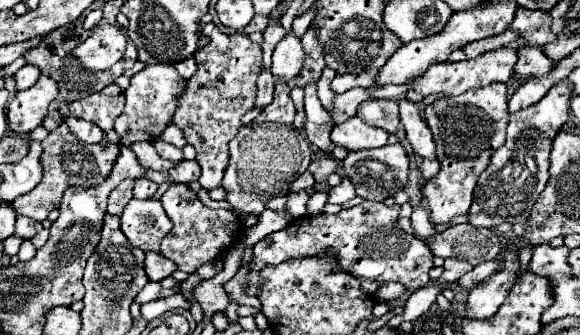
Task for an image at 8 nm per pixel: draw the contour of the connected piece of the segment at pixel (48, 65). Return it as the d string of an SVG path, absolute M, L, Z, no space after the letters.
M79 17L75 23L69 23L67 27L59 27L57 31L49 33L47 37L43 37L43 41L41 41L37 47L29 49L29 51L23 55L29 65L39 67L39 71L41 71L43 75L51 75L51 77L59 83L59 95L51 101L49 113L47 113L47 117L43 119L43 127L49 129L49 131L53 131L55 127L59 127L59 125L63 123L63 117L59 115L59 107L61 107L61 105L71 103L71 101L75 101L75 99L81 99L81 97L89 95L91 91L99 91L99 89L111 85L119 75L123 75L125 69L133 67L133 63L137 61L137 51L135 51L133 43L129 43L127 49L125 49L123 59L121 59L119 63L115 63L113 67L109 67L109 69L105 69L105 71L95 71L93 75L79 73L79 71L85 71L85 69L81 69L81 65L73 59L71 49L73 49L75 45L79 45L81 41L85 41L85 31L83 31L83 27L81 27L81 23L83 23L83 17Z

